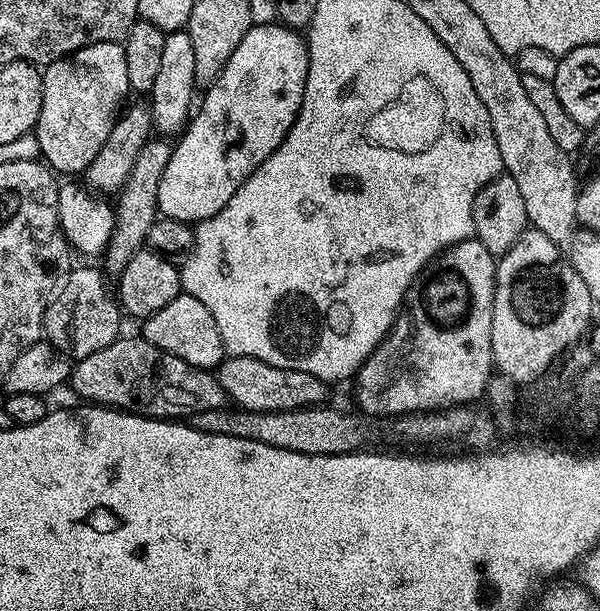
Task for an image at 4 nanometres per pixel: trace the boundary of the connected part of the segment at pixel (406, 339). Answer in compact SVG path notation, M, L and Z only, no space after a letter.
M464 239L442 251L433 262L421 270L420 275L413 280L413 284L407 289L405 302L389 330L389 334L381 344L367 357L367 361L357 371L355 384L357 383L357 403L362 412L369 417L396 417L415 413L416 411L440 411L442 407L460 407L462 405L476 404L476 399L486 394L489 389L489 378L495 374L493 366L493 354L491 353L491 313L495 301L495 277L497 276L497 259L488 249L476 239Z

